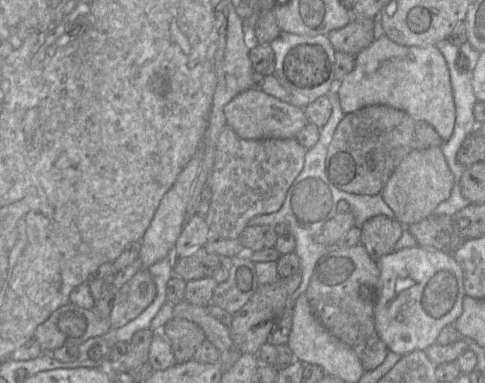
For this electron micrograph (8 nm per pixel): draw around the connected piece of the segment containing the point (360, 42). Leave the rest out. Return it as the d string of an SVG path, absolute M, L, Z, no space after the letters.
M352 18L343 28L331 31L327 36L336 51L358 54L374 40L374 19Z

